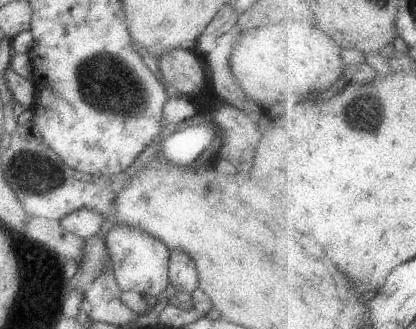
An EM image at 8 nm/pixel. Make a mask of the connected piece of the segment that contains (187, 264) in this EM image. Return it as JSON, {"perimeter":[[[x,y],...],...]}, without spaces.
{"perimeter":[[[171,250],[168,260],[168,276],[171,286],[189,295],[198,287],[198,276],[193,260],[185,252]]]}

